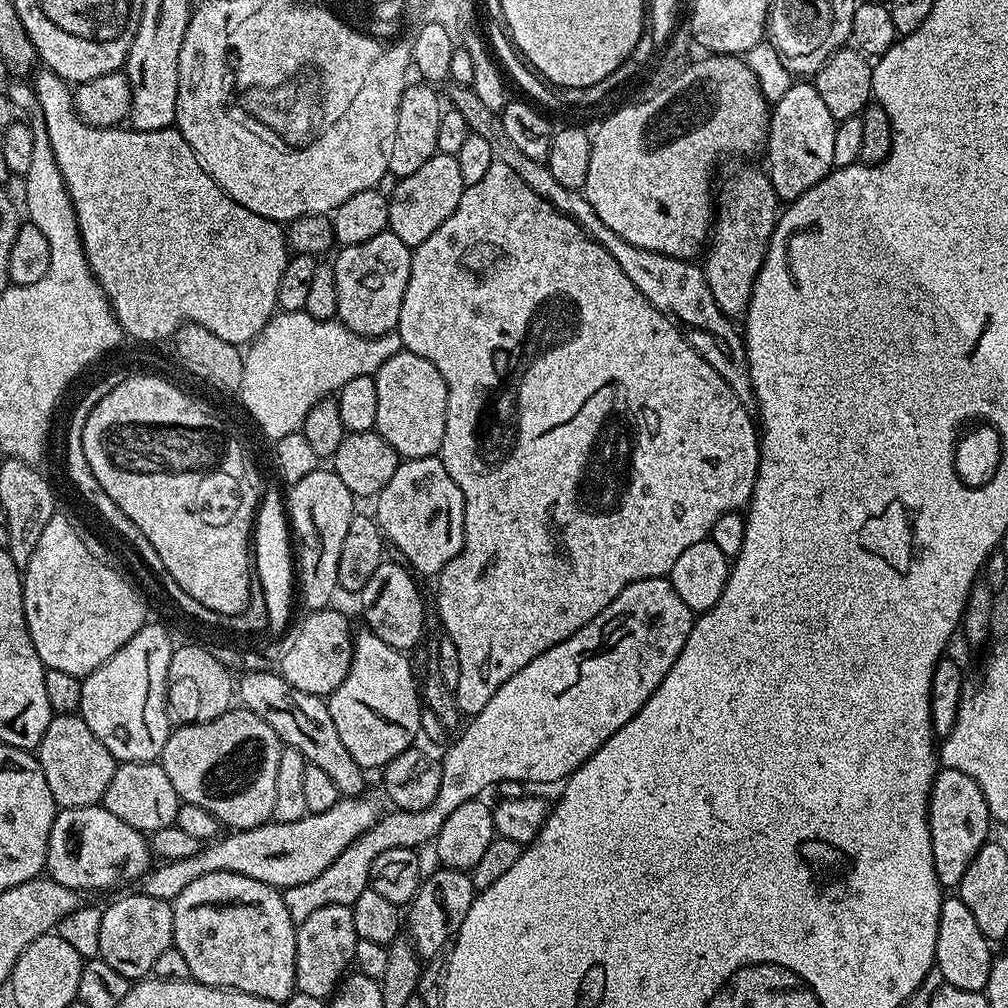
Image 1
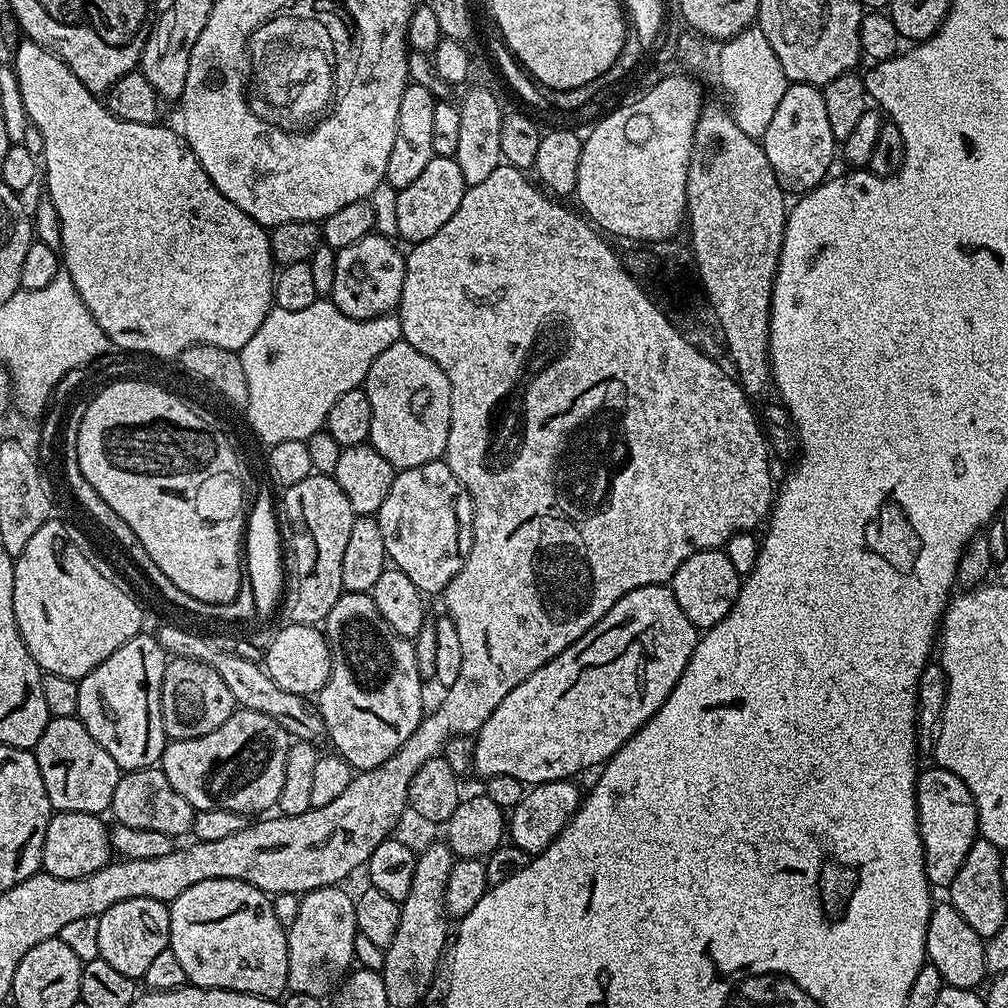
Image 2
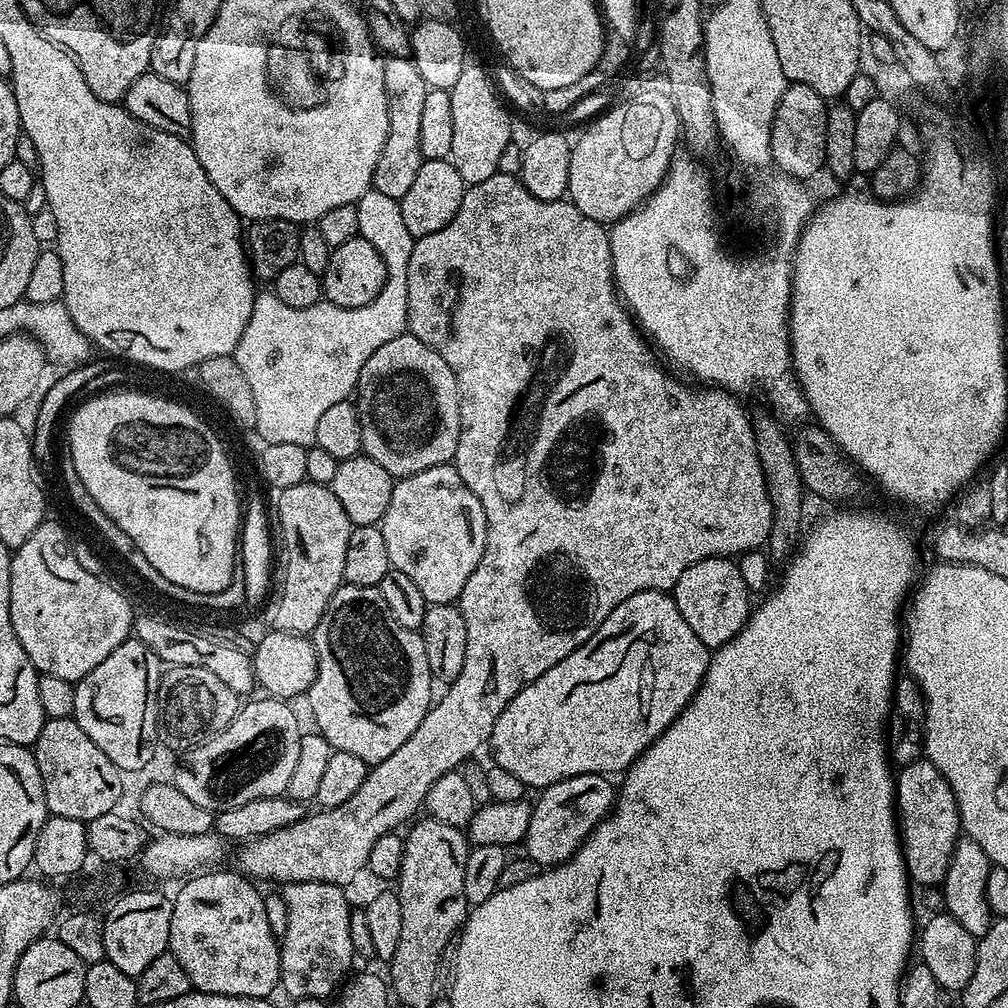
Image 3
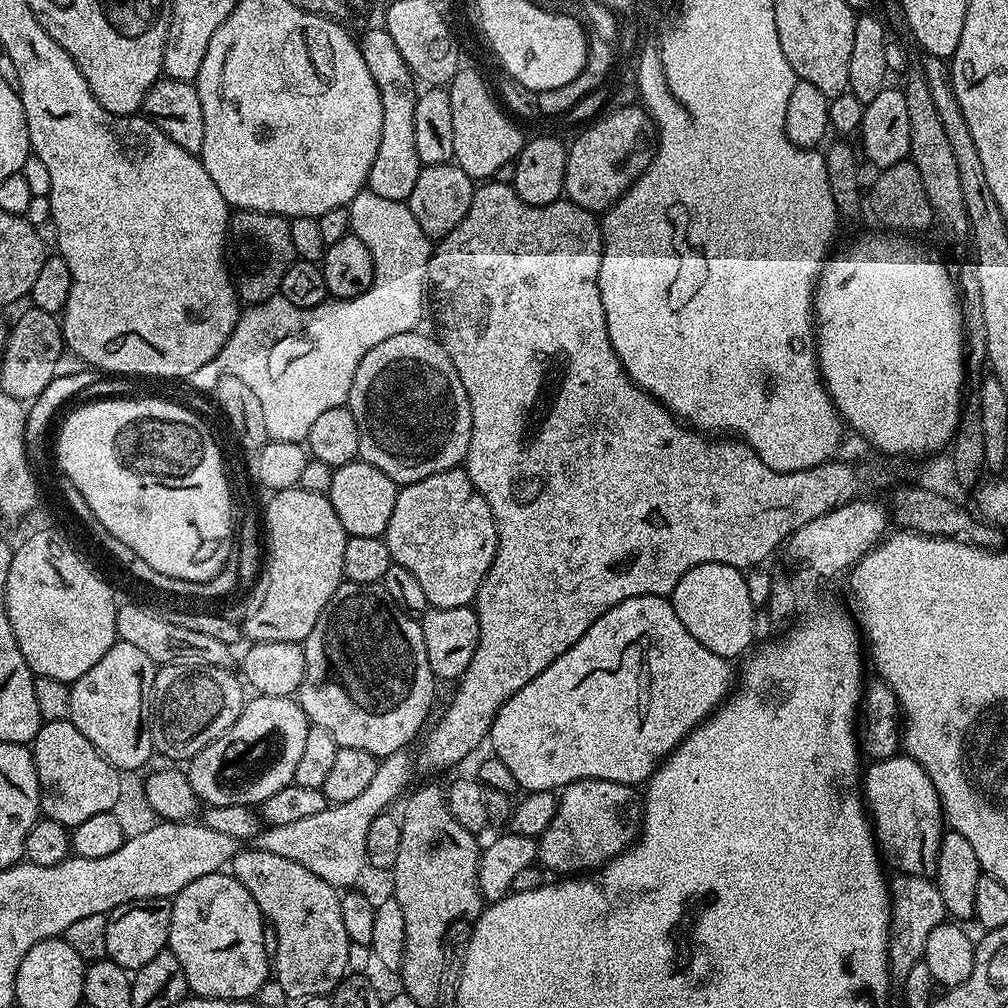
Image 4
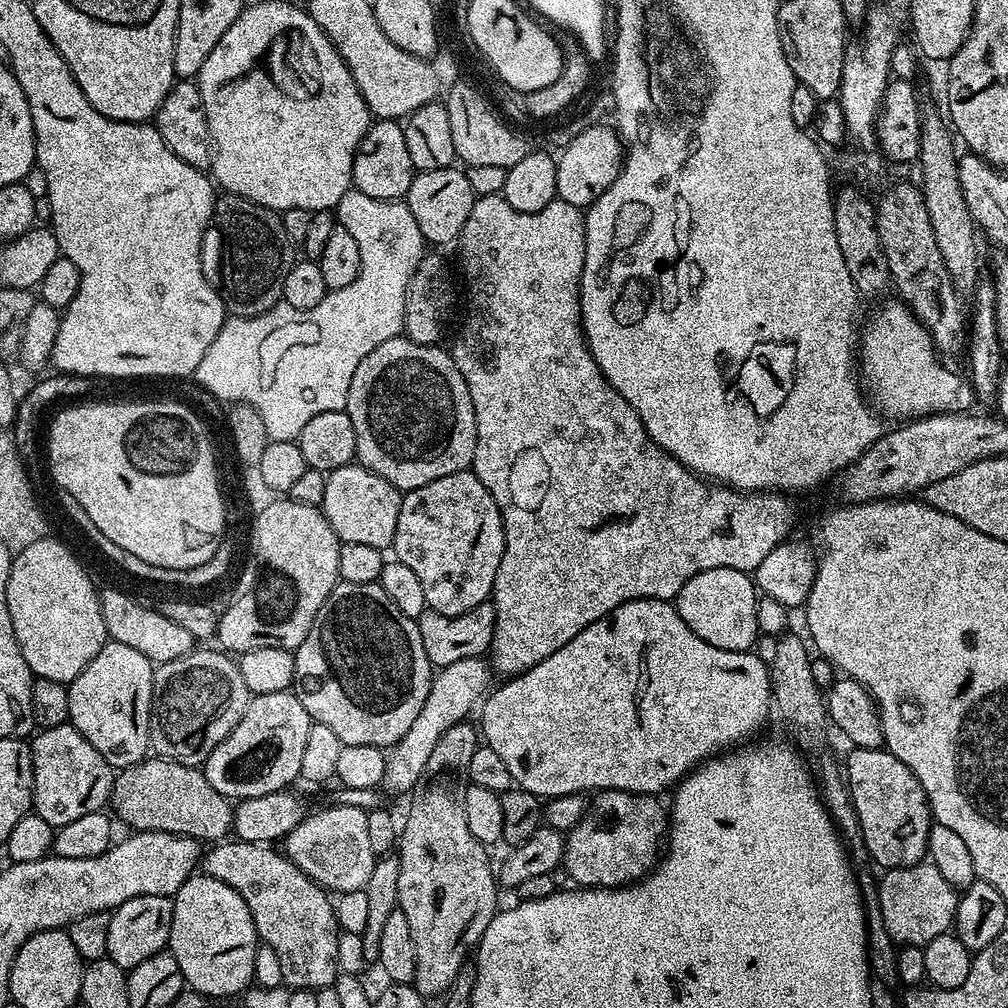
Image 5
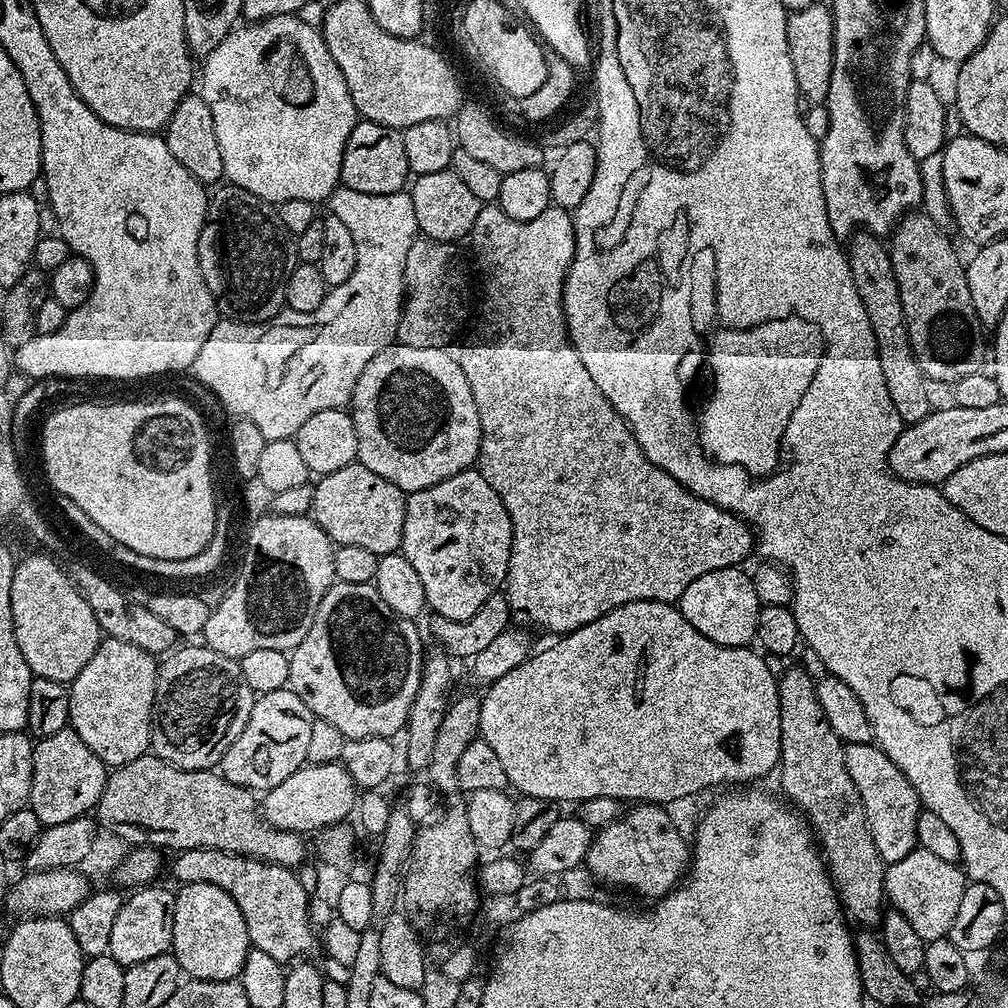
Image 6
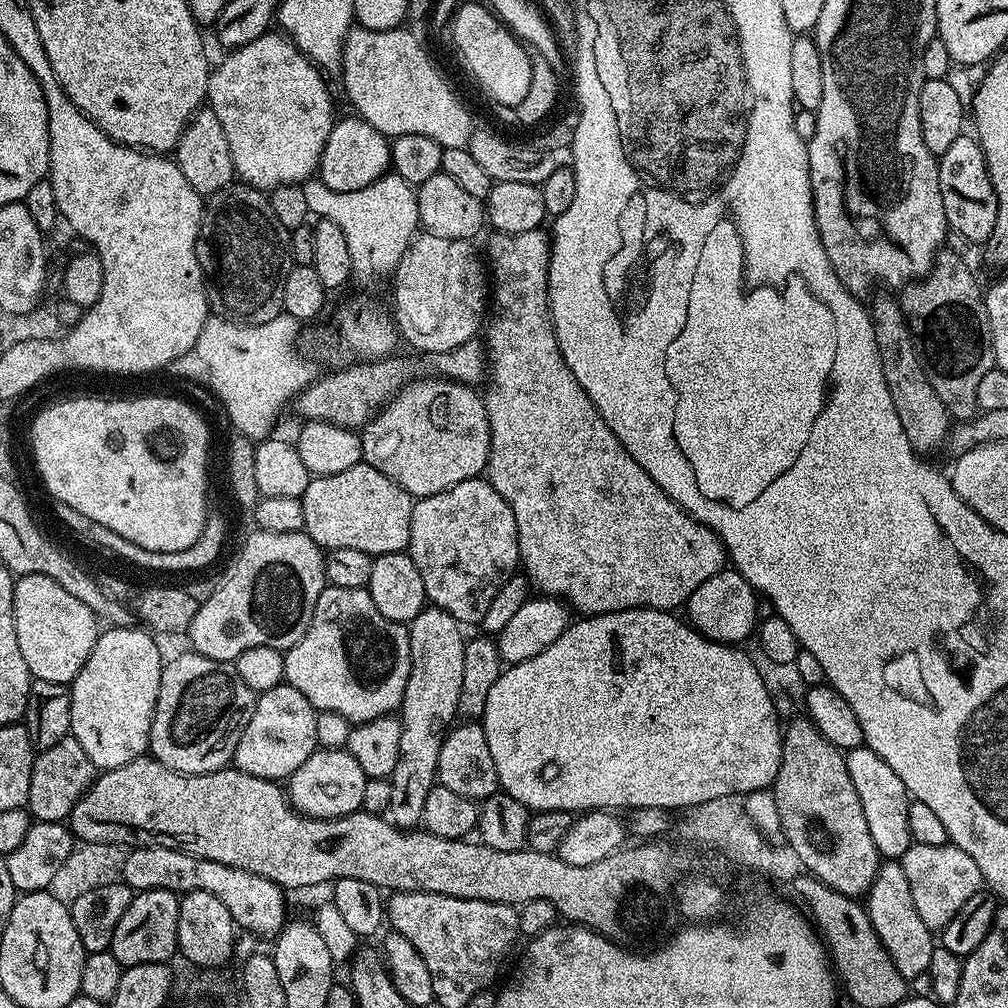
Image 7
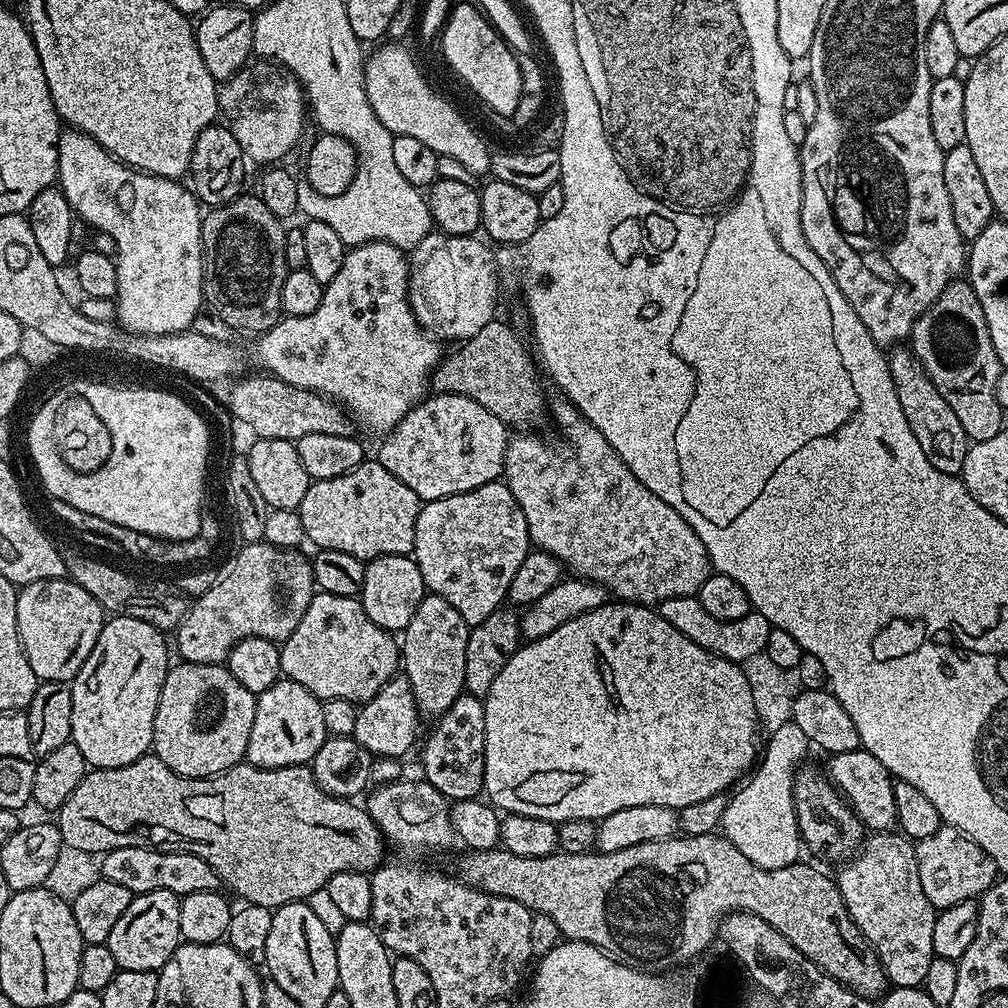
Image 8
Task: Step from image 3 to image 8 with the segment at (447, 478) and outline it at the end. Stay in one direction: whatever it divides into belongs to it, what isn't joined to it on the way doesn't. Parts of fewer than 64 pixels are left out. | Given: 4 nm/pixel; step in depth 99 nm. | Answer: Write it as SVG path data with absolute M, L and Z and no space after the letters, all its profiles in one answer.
M500 480L478 486L478 490L430 500L420 505L412 552L424 579L424 587L431 595L446 598L446 602L450 602L450 606L462 614L469 626L490 618L490 614L494 614L494 610L505 603L510 582L529 551L526 514L522 514L522 506L518 506L508 485Z

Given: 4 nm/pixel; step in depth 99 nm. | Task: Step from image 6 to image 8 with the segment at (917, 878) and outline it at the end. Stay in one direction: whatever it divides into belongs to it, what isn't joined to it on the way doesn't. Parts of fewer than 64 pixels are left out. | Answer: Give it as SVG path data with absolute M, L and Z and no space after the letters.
M941 825L929 838L915 843L919 882L933 908L944 911L958 902L977 899L998 878L996 864L988 854L957 828Z

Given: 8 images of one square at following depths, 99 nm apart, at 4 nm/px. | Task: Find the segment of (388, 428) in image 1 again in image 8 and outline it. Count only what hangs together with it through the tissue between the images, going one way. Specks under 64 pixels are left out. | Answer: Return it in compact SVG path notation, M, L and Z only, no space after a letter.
M442 392L409 408L395 430L379 441L378 459L398 482L406 482L421 502L427 502L500 480L509 439L509 429L486 406L453 392Z

